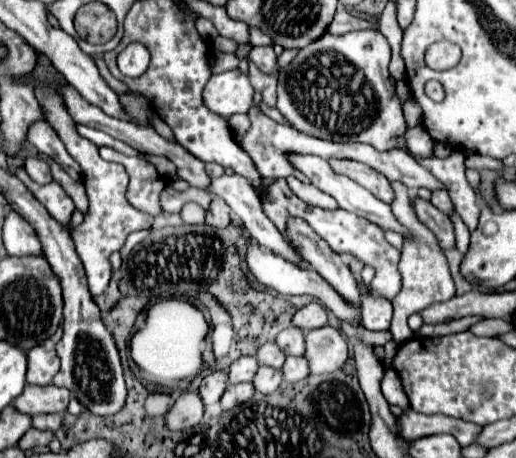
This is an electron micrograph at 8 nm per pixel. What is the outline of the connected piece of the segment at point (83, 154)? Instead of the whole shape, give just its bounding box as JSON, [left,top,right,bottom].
[39,93,153,297]

